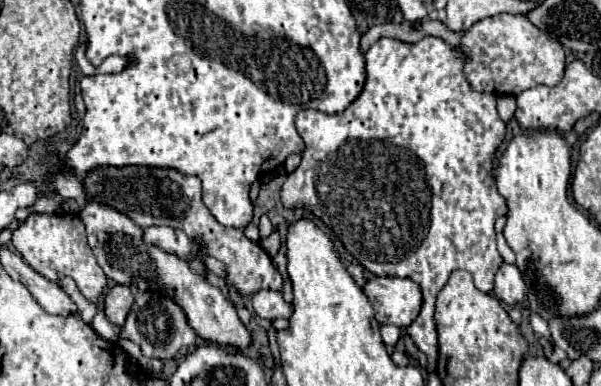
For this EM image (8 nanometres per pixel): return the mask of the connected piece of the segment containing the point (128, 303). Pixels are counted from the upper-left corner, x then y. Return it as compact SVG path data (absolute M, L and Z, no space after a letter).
M114 284L106 290L106 298L104 298L104 312L106 318L116 324L122 326L126 320L126 314L130 312L134 298L138 294L136 286L122 286L122 284Z

